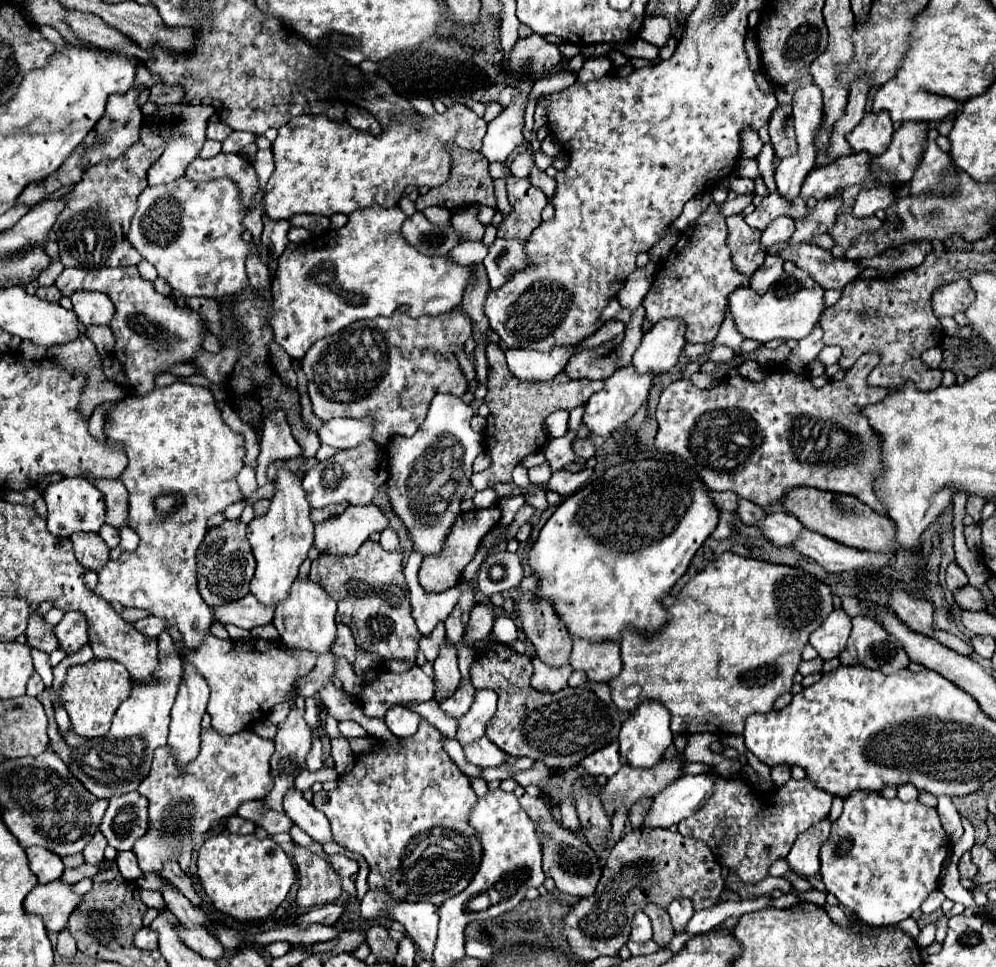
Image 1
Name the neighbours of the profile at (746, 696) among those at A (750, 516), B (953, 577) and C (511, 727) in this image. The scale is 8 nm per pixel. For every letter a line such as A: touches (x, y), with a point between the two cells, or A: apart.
A: apart
B: apart
C: touches (615, 707)

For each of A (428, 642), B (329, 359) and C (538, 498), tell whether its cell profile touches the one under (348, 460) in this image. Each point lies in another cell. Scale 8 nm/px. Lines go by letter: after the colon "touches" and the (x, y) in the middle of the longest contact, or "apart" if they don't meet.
A: apart
B: touches (377, 444)
C: apart

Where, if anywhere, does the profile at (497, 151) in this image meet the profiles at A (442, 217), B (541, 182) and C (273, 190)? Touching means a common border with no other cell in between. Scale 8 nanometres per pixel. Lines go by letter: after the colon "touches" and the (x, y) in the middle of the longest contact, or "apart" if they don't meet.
A: apart
B: apart
C: touches (483, 136)

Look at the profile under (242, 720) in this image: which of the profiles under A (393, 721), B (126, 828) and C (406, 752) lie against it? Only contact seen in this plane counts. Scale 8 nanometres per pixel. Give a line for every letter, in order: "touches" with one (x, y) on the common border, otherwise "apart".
A: apart
B: apart
C: apart

